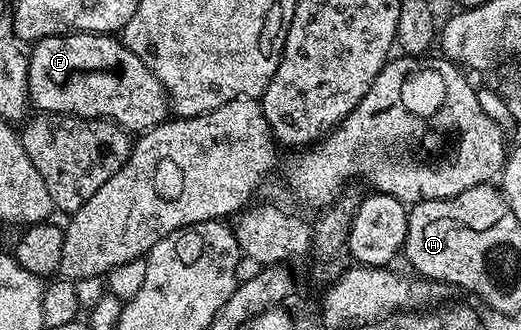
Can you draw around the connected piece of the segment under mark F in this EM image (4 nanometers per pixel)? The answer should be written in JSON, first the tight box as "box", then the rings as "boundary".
{"box":[28,33,170,135],"boundary":[[[70,33],[63,37],[43,37],[35,42],[28,53],[28,100],[41,113],[66,113],[73,117],[115,121],[132,135],[153,129],[170,117],[168,93],[150,67],[126,48],[123,40],[106,33]]]}

